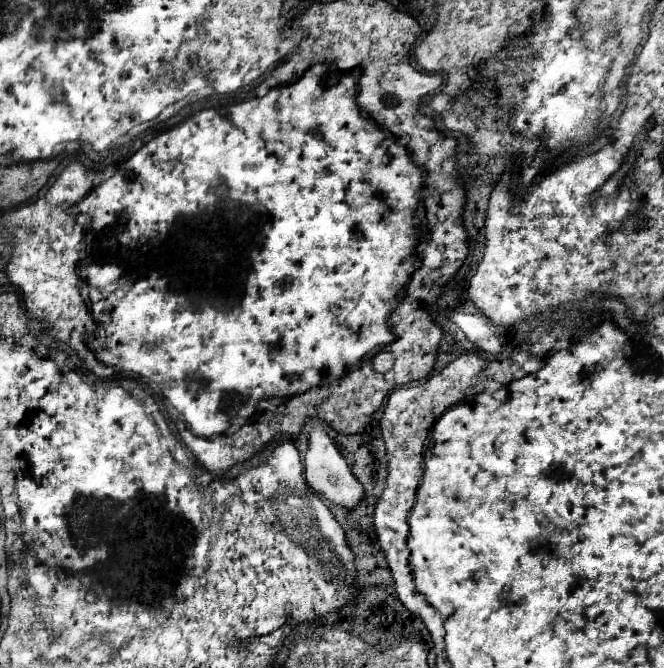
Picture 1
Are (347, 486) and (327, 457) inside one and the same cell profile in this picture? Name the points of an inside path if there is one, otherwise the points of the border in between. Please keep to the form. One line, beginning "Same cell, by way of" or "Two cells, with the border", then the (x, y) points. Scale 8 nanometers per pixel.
Same cell, by way of (341, 471)

